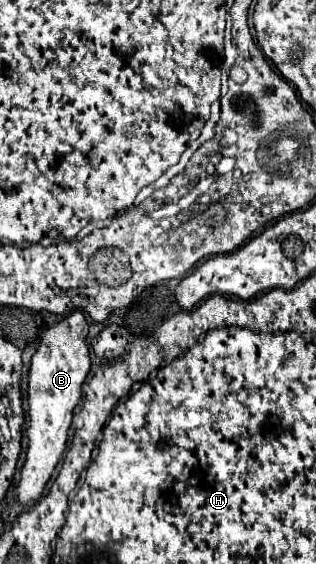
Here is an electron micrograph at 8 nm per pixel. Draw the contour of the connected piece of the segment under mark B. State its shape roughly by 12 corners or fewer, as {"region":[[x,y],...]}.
{"region":[[82,311],[40,337],[16,489],[42,497],[90,371]]}

